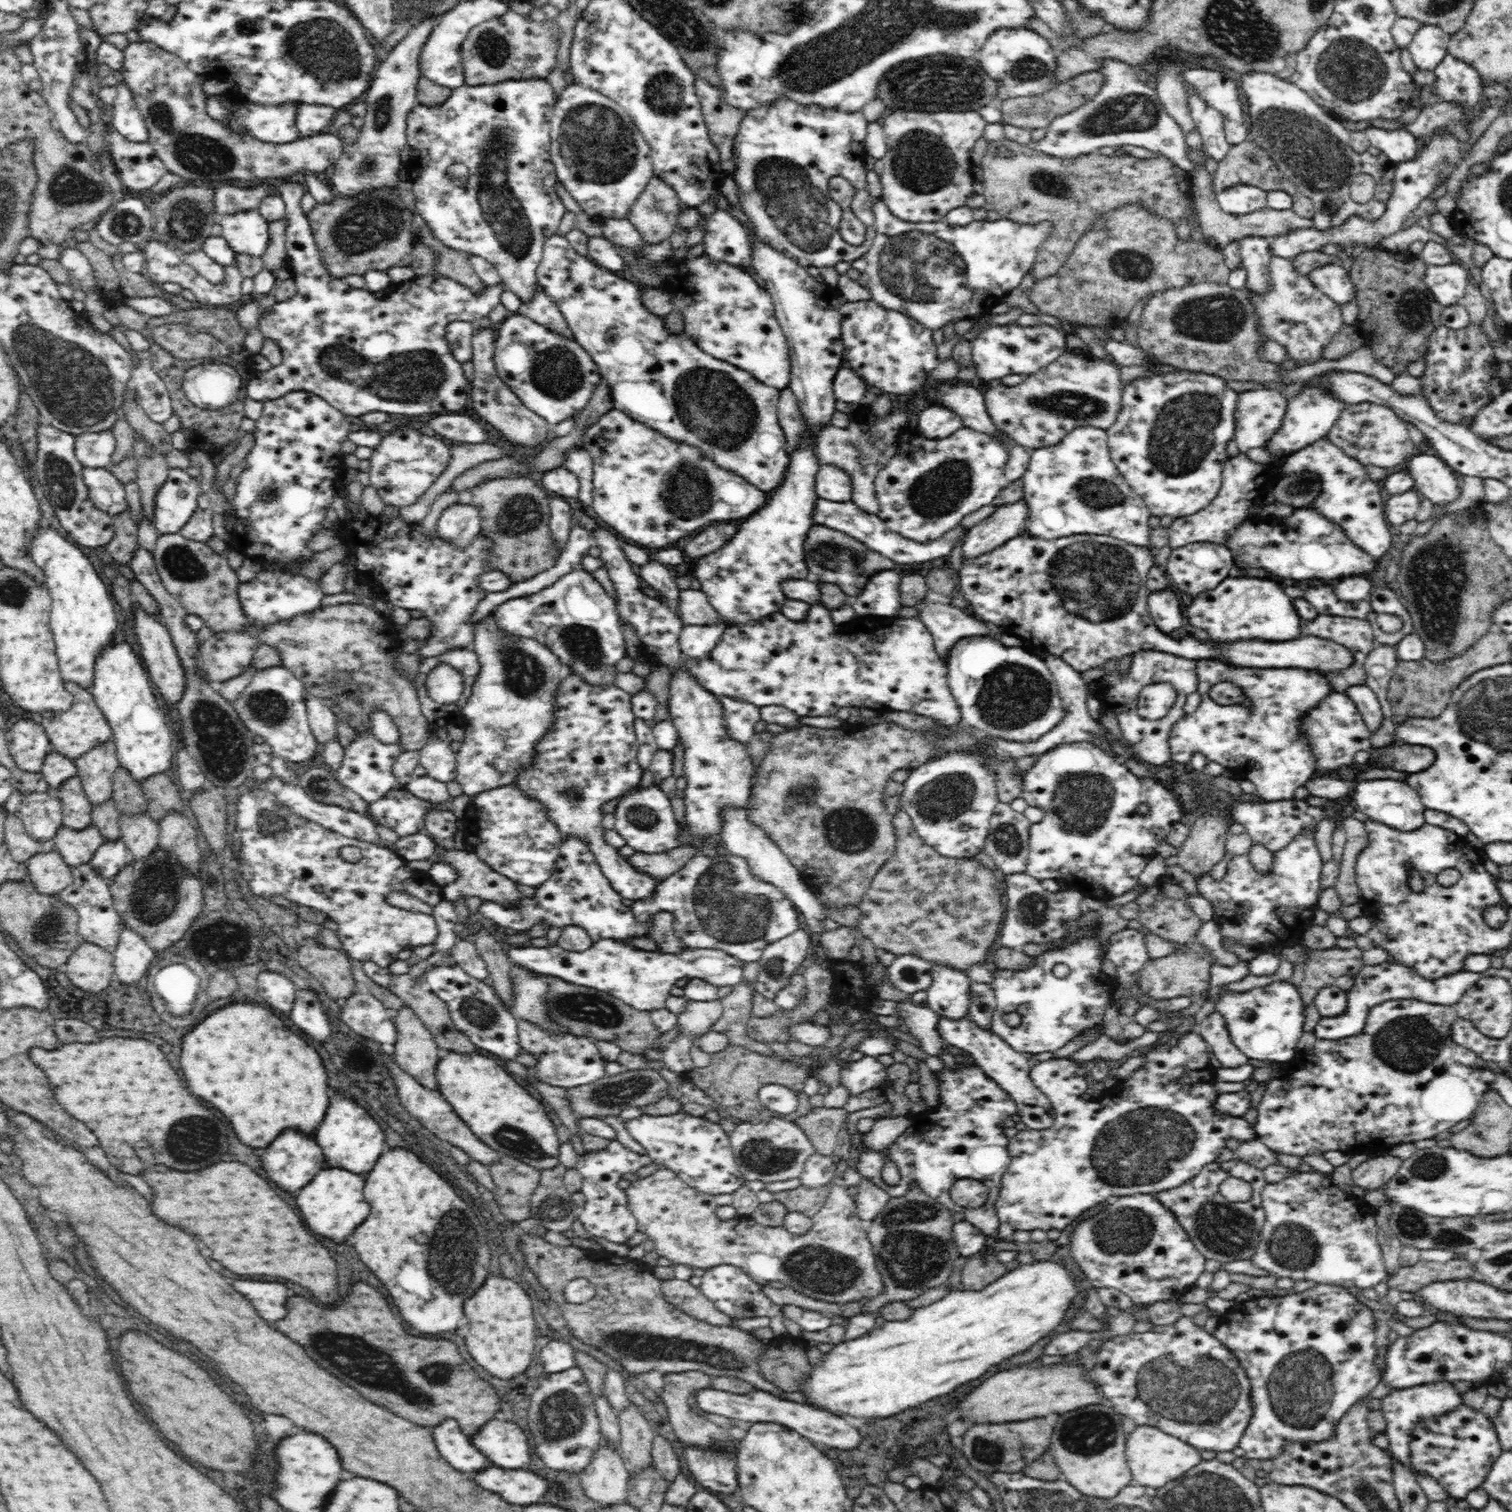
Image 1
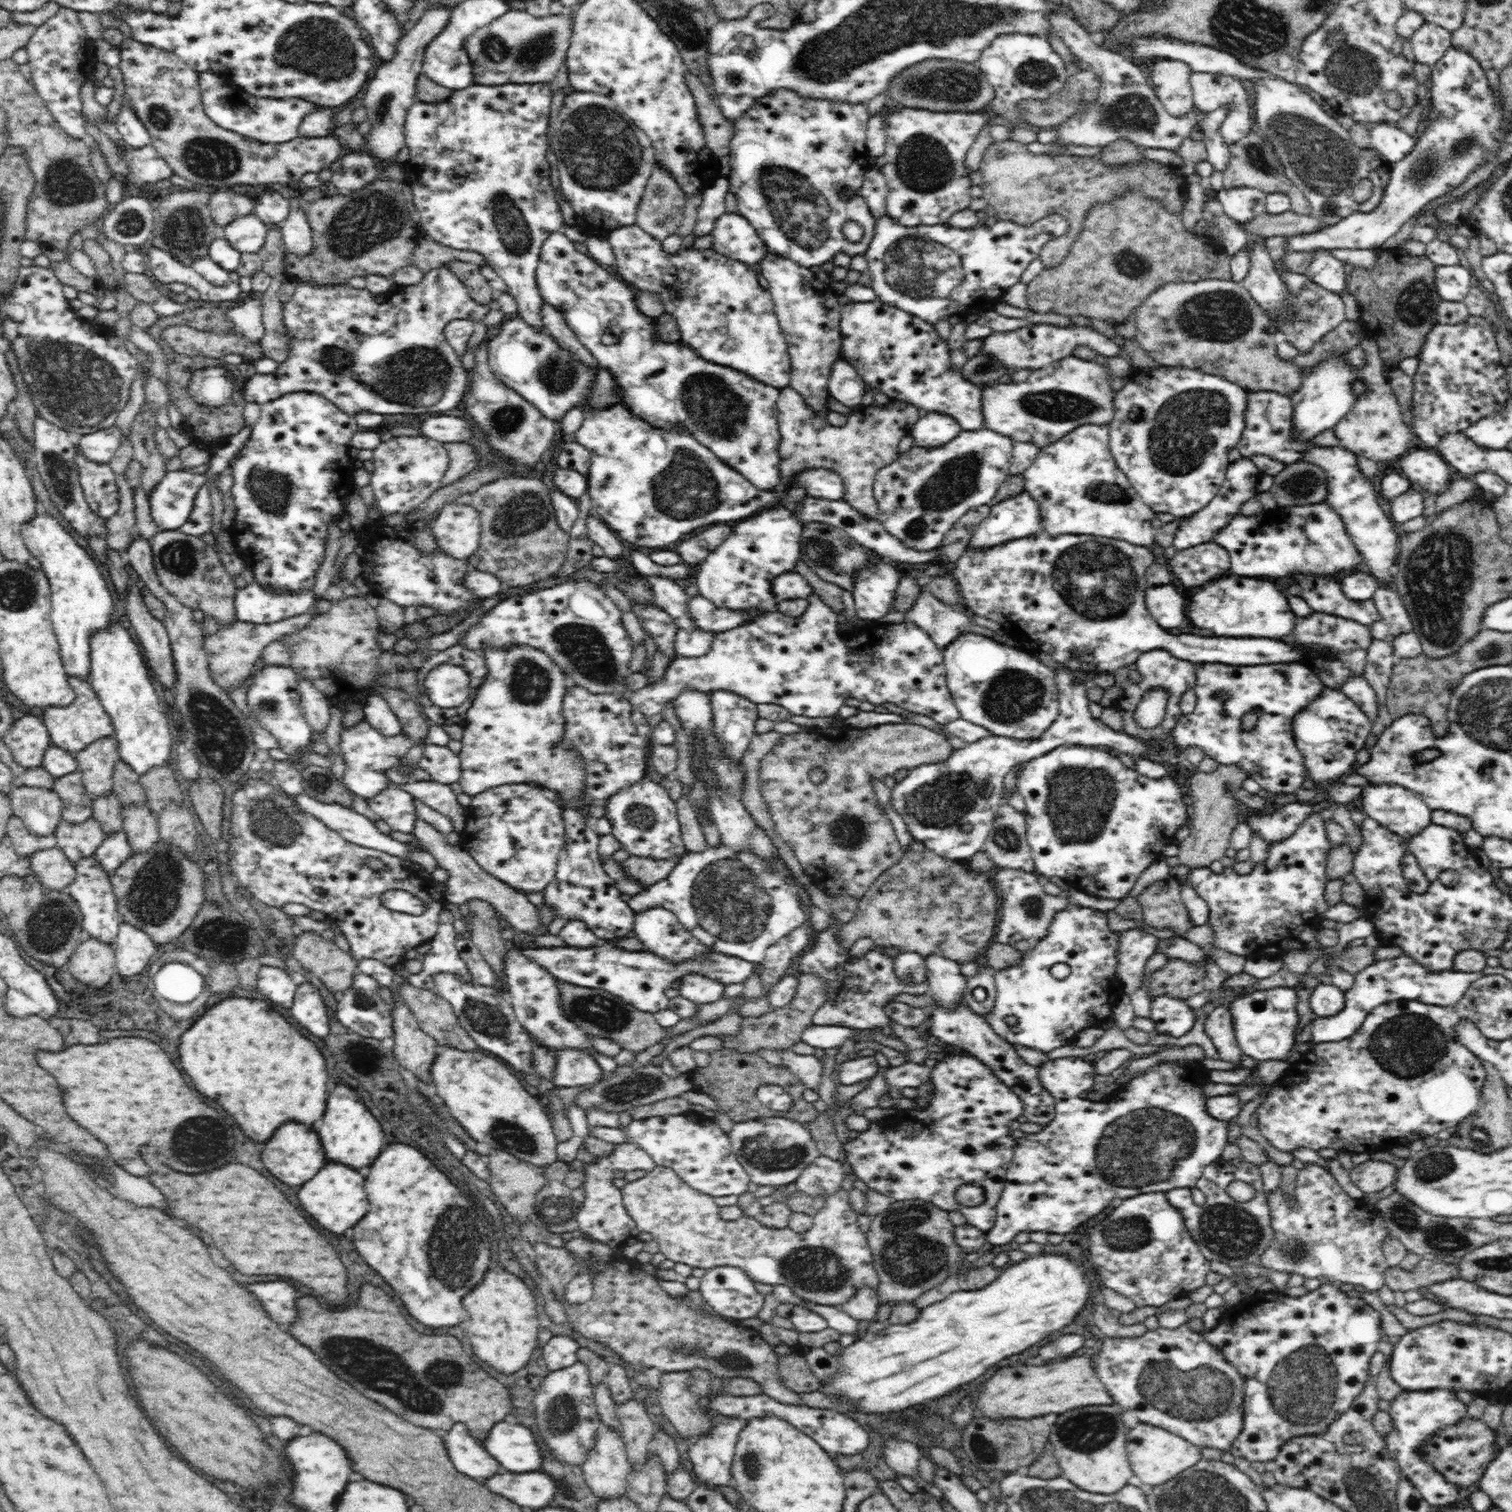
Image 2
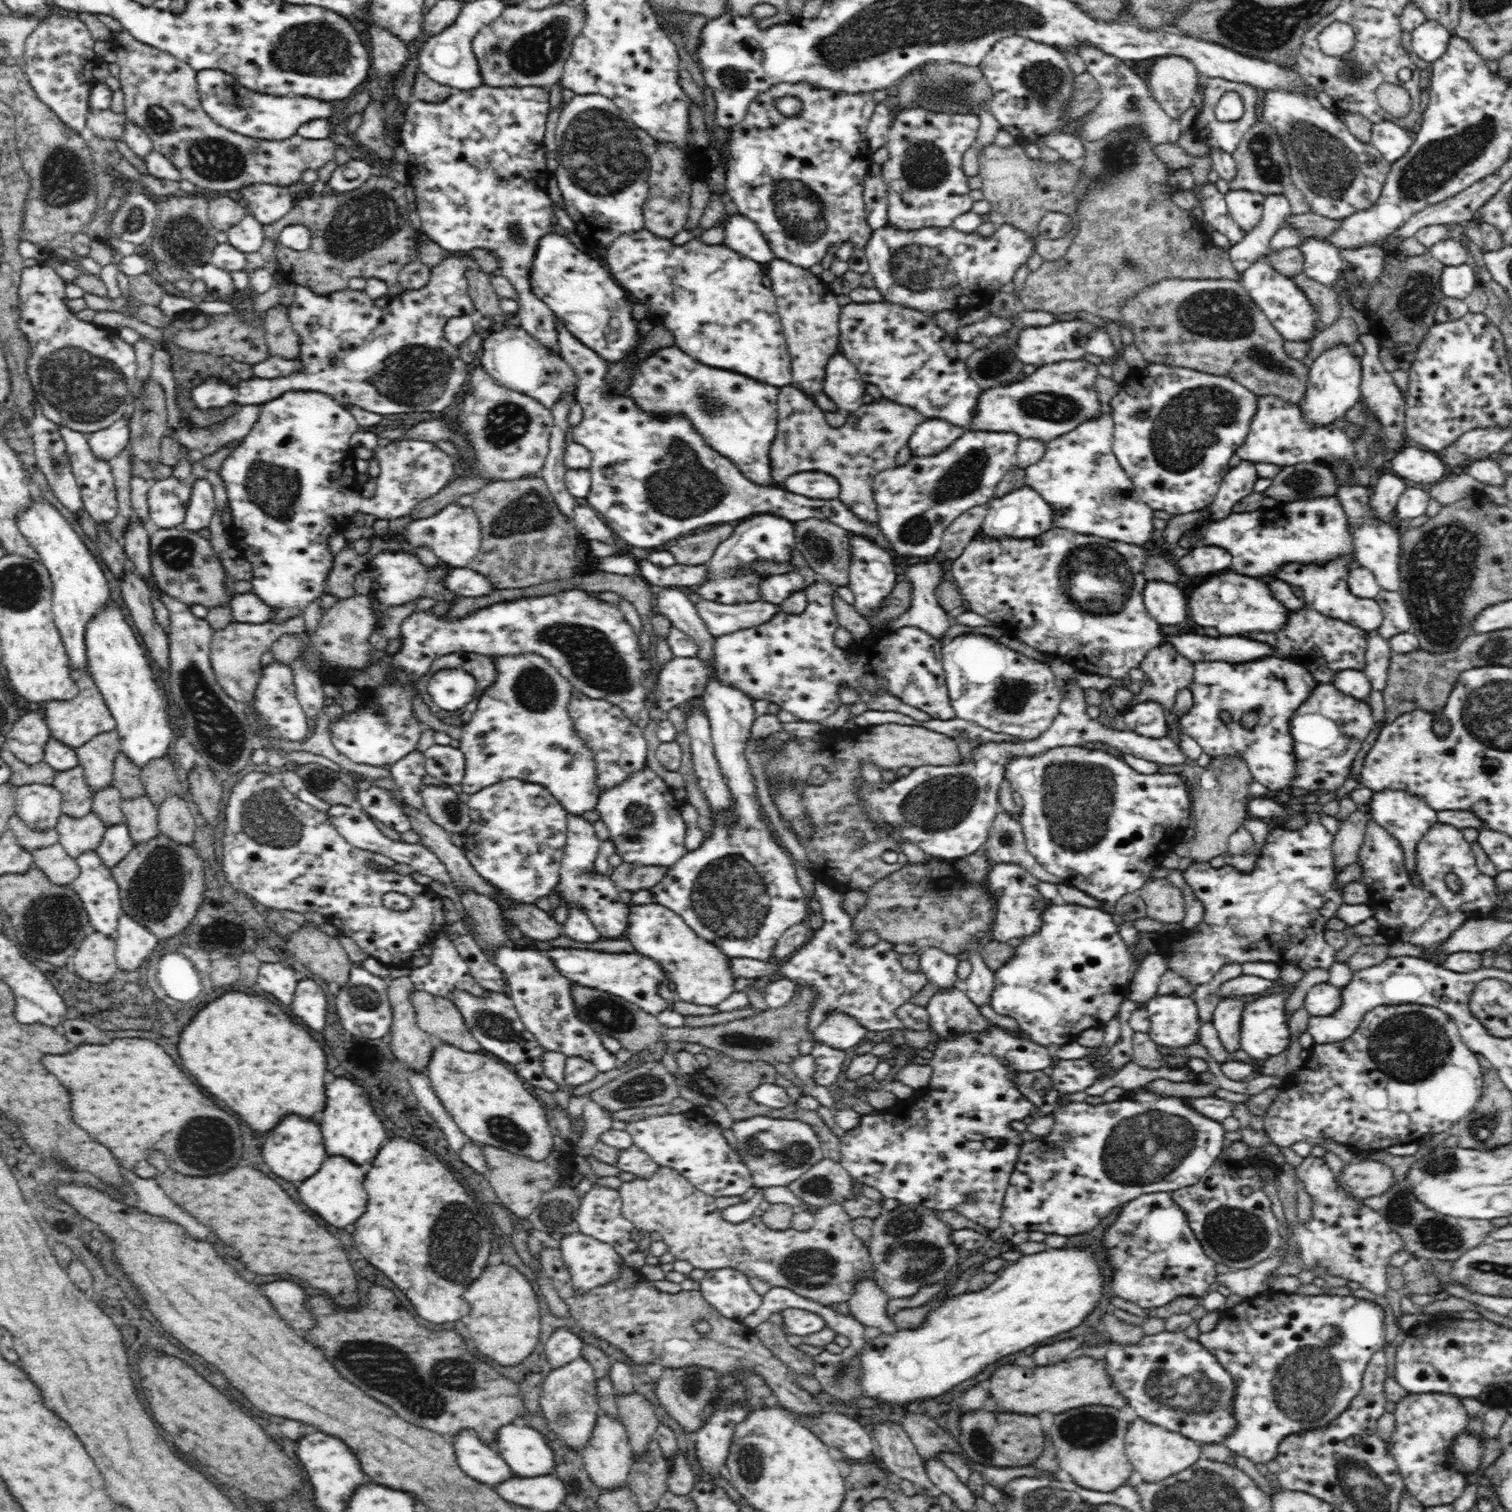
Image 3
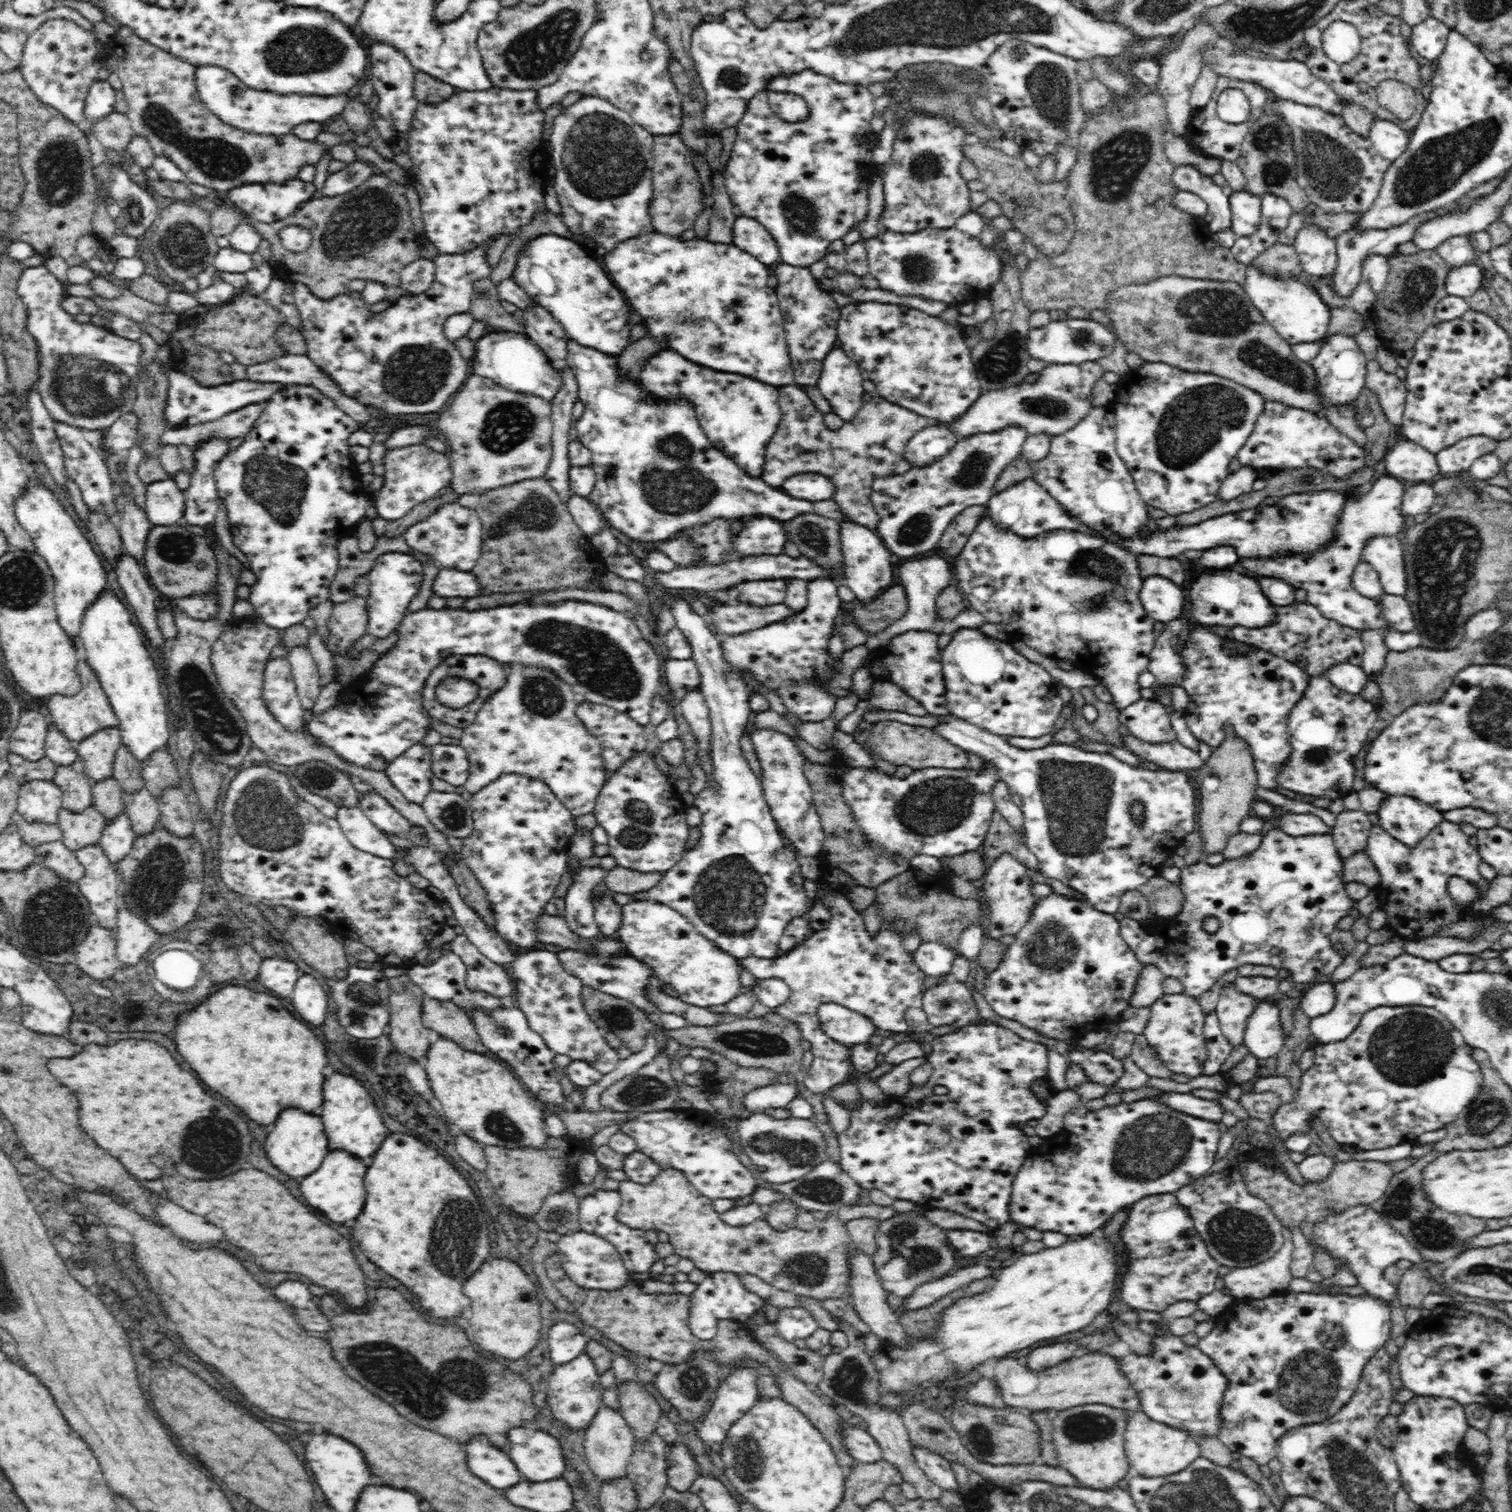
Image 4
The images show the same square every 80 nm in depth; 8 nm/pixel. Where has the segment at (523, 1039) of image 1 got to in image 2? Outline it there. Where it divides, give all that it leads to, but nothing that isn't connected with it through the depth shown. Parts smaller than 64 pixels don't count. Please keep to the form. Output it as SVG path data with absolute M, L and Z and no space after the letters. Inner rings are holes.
M553 1049L556 1053L552 1087L589 1086L596 1084L604 1074L598 1061L586 1049Z

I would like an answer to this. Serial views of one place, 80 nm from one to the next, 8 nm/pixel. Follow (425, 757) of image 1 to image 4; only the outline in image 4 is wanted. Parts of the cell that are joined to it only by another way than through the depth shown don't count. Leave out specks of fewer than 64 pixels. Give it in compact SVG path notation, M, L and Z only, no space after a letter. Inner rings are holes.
M452 743L431 746L431 771L454 787L464 786L469 775L467 752Z

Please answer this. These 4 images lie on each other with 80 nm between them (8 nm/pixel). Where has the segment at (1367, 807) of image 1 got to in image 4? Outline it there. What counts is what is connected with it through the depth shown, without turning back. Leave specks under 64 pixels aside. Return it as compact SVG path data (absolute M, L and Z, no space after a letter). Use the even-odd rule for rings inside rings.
M1388 795L1375 815L1375 823L1410 848L1442 821L1442 811L1412 796Z

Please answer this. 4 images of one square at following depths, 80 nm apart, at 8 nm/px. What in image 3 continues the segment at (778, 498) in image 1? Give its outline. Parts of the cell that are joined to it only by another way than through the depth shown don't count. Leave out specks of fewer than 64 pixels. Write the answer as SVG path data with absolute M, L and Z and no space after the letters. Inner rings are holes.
M759 514L736 522L730 538L723 540L706 563L707 579L696 588L703 599L720 604L742 604L742 602L758 602L760 600L760 584L769 579L762 573L748 569L748 564L771 560L772 562L790 562L792 550L796 546L794 523L780 516Z

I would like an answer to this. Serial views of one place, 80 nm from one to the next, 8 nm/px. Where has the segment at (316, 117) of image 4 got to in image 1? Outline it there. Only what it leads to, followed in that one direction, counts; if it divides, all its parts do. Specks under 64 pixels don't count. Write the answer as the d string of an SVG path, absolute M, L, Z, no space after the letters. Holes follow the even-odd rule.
M236 87L218 95L206 96L206 112L214 120L222 124L236 125L255 139L274 144L286 144L302 137L296 126L297 106L299 104L300 102L288 102L278 104L278 106L252 104L244 97L243 91Z

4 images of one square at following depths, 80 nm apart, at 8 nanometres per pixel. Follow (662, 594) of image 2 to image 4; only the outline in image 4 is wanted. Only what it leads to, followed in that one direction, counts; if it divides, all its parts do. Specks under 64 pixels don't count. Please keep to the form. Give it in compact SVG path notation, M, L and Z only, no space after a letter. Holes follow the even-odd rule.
M678 596L669 599L669 611L678 627L688 639L701 677L702 695L710 710L711 759L714 770L706 788L696 795L694 806L702 813L701 824L690 849L672 867L663 873L662 880L650 890L631 895L631 900L650 900L665 903L685 916L696 931L711 940L724 952L736 959L756 957L770 959L780 956L779 940L784 935L790 920L804 916L810 908L810 900L804 893L805 880L794 853L784 845L773 819L770 807L763 796L760 780L752 773L742 749L740 738L746 733L746 726L752 714L750 696L754 692L736 673L730 663L724 661L719 637L708 629L707 617L694 612L690 603Z

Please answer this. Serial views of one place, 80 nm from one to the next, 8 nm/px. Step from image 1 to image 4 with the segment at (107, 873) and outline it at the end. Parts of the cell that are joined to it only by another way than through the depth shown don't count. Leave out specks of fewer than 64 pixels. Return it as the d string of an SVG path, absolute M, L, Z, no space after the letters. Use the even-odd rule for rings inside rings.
M120 812L114 820L107 823L98 843L109 861L117 863L128 856L136 837L128 815Z

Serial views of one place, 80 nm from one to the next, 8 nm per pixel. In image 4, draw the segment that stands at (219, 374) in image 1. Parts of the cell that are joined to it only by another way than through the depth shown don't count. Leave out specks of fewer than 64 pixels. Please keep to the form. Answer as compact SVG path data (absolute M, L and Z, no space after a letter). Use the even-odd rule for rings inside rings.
M495 239L487 241L481 246L474 248L474 250L463 254L446 255L441 253L434 260L437 265L435 279L427 291L415 295L410 293L404 294L394 301L387 310L384 310L384 312L378 312L378 314L373 314L371 312L371 308L367 302L364 301L361 292L348 291L346 293L340 293L338 296L330 299L321 299L306 285L296 282L290 283L295 300L294 305L296 305L296 308L298 309L300 322L302 323L299 331L306 339L308 358L310 358L310 360L312 360L316 366L319 366L326 374L329 374L330 378L339 386L339 389L348 396L348 398L354 398L354 400L357 400L365 407L371 406L371 408L379 408L388 414L426 414L428 412L440 412L444 406L447 406L449 400L453 398L453 395L455 395L459 388L464 384L471 371L471 361L466 361L462 358L460 351L446 338L444 324L445 321L454 314L468 313L471 310L472 301L470 300L473 299L473 284L477 280L489 277L490 272L492 271L491 266L488 264L488 261L486 261L486 255L484 255L484 252L486 252L494 240ZM171 370L167 377L169 378L169 390L167 392L167 403L164 406L166 429L174 430L215 421L225 414L244 408L244 406L264 403L270 400L275 392L287 386L277 382L254 382L248 379L234 380L231 383L215 386L202 386L193 377L182 373L182 371L174 370Z

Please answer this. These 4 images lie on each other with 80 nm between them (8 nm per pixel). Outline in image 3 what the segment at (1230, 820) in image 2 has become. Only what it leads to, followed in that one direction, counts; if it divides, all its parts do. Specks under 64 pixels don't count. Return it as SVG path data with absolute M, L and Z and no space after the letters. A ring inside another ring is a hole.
M1226 756L1212 758L1205 768L1198 764L1163 764L1158 773L1176 773L1187 778L1190 794L1192 794L1191 812L1192 828L1195 835L1188 841L1178 842L1171 850L1181 859L1196 862L1209 862L1216 856L1227 852L1229 836L1236 832L1246 818L1250 817L1248 802L1252 798L1249 787L1253 780L1252 773L1241 756Z

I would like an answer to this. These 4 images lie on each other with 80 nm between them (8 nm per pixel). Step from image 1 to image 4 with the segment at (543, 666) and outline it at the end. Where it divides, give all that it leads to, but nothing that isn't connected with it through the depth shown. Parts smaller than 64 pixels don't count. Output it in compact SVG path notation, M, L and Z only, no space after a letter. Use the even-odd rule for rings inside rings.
M508 664L505 668L506 684L484 702L474 722L462 730L459 745L467 752L469 760L469 775L464 788L474 794L502 774L522 774L546 783L574 817L592 813L607 776L598 738L588 733L575 714L583 698L576 696L570 684L548 668L533 668L522 664Z

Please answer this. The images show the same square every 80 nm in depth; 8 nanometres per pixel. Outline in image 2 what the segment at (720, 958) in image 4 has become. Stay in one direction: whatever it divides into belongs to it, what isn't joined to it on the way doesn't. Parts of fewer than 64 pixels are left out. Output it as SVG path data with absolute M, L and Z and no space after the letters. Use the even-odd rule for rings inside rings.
M666 908L636 912L633 932L635 938L648 948L646 951L676 964L711 951L684 930L678 917ZM686 974L680 980L679 994L696 1005L710 1004L722 998L725 985L717 980L701 974Z

